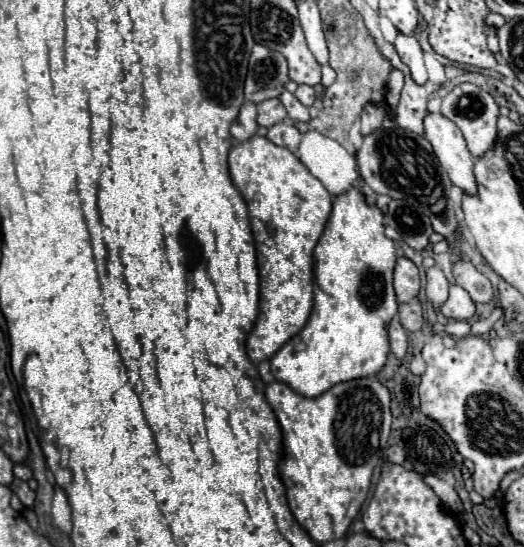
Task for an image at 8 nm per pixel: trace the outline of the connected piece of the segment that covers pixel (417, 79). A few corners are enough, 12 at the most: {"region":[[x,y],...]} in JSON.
{"region":[[398,35],[396,47],[414,83],[428,75],[416,37]]}

